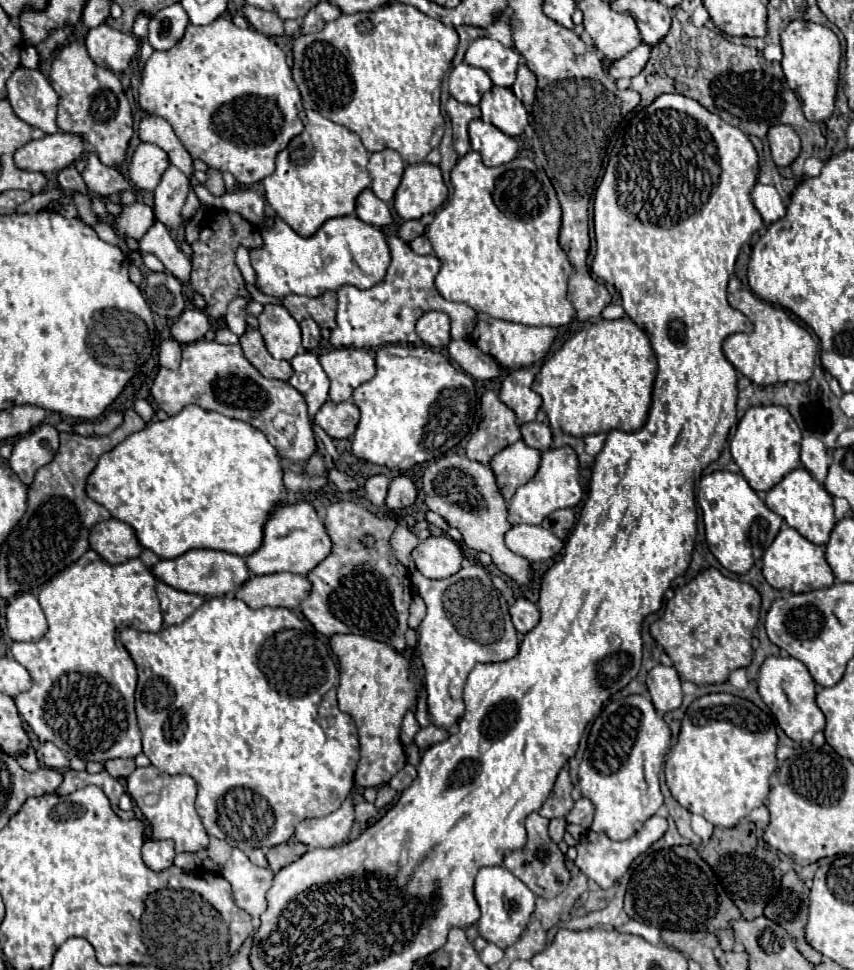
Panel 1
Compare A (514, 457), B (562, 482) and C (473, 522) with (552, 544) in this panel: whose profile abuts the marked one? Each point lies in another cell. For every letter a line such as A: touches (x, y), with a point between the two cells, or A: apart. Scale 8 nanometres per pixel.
A: apart
B: touches (527, 523)
C: touches (513, 551)

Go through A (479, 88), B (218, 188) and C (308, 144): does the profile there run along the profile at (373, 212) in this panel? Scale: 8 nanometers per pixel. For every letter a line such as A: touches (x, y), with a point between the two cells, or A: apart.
A: apart
B: apart
C: touches (356, 198)

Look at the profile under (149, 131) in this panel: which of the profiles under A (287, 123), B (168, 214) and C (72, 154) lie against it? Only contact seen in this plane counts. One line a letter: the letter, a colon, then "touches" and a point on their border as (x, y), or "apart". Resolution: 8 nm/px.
A: touches (173, 130)
B: touches (180, 170)
C: apart

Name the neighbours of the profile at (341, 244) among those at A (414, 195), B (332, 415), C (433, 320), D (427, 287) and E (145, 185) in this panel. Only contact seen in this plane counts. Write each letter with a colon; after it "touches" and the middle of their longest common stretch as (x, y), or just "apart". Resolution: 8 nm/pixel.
A: apart
B: apart
C: apart
D: touches (375, 283)
E: apart

